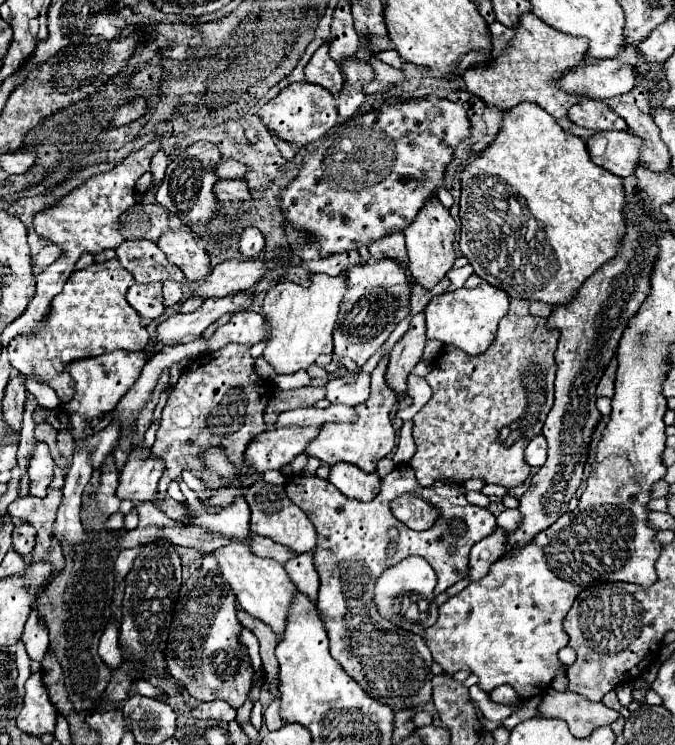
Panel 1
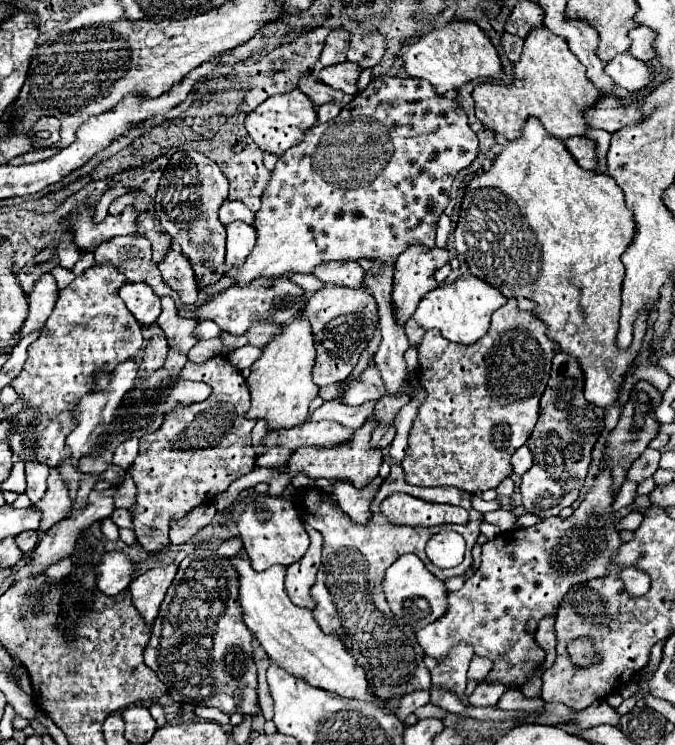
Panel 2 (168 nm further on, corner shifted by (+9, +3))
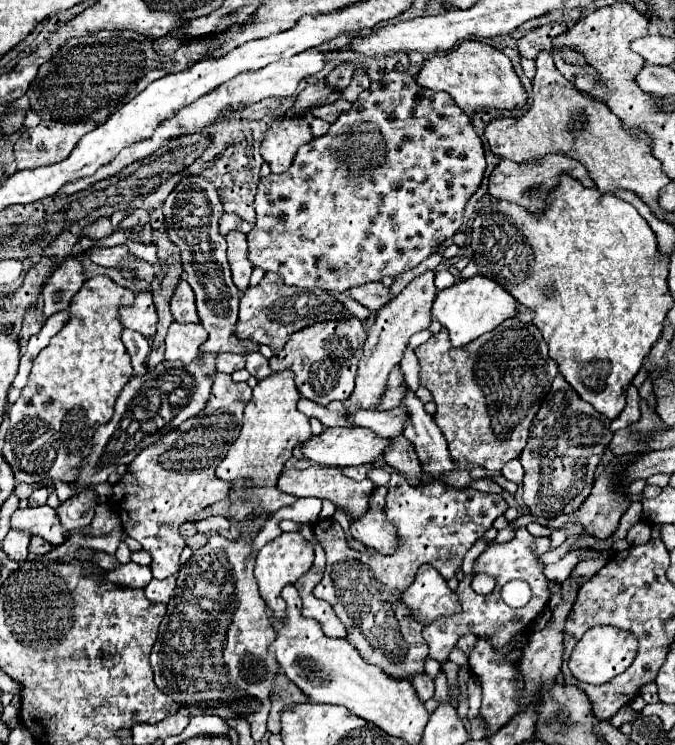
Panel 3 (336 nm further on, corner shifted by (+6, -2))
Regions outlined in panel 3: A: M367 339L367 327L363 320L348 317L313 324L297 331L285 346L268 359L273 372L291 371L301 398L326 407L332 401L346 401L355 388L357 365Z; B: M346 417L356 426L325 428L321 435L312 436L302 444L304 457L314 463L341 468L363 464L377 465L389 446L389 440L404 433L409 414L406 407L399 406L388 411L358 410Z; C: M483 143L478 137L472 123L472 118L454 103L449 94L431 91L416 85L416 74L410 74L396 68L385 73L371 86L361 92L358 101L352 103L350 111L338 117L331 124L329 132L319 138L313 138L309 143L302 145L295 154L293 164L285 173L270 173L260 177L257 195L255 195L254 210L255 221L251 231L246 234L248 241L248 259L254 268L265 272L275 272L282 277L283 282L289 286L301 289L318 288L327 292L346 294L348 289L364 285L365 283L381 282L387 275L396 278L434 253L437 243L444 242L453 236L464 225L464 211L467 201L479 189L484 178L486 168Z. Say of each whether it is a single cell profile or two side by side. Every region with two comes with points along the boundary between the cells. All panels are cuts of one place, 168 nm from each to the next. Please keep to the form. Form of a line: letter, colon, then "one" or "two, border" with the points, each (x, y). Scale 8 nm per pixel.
A: one
B: two, border (356, 426), (369, 428), (375, 434), (383, 436), (388, 440)
C: one

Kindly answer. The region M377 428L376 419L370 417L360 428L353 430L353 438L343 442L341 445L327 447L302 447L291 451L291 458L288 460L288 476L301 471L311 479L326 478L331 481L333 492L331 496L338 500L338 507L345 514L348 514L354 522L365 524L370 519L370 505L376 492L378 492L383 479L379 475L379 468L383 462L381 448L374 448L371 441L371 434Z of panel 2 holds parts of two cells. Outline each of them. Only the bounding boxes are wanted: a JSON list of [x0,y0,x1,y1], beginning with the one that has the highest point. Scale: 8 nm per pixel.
[[288,417,383,487],[331,475,383,524]]

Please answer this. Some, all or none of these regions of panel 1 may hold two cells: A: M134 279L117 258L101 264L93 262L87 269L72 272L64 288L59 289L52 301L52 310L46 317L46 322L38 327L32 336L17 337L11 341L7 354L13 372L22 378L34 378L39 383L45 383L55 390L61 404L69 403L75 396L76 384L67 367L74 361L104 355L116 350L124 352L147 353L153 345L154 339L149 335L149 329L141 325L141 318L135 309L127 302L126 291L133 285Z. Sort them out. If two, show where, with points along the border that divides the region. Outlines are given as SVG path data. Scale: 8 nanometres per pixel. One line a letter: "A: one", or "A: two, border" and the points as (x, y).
A: one

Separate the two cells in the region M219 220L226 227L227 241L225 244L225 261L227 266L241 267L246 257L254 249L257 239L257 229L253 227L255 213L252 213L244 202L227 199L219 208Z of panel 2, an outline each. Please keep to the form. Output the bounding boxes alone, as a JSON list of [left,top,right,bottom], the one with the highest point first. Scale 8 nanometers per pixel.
[[219,199,255,227],[225,221,257,267]]

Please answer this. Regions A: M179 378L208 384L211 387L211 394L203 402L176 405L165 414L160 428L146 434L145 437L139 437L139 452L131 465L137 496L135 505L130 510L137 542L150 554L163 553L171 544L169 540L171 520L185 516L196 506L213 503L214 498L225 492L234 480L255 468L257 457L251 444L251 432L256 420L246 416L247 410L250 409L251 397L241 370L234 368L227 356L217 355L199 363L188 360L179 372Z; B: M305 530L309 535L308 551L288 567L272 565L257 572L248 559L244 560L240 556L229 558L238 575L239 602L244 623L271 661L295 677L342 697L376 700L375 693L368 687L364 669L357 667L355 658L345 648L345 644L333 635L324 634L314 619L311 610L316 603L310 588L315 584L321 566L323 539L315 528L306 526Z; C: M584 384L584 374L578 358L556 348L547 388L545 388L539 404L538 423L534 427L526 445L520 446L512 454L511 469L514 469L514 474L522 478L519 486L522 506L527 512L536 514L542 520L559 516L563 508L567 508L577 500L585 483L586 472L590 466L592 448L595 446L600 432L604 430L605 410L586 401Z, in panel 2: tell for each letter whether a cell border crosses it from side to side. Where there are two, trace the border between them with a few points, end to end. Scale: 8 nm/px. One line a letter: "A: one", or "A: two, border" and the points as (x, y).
A: one
B: two, border (285, 567), (284, 587), (289, 598), (295, 605), (307, 607), (310, 610)
C: two, border (527, 444), (533, 457), (533, 463), (521, 477)

